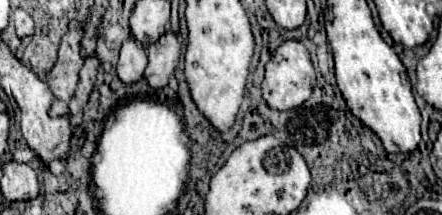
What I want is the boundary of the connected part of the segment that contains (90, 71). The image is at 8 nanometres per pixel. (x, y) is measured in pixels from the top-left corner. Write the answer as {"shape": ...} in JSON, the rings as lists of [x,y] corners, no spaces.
{"shape":[[[96,54],[94,56],[88,56],[82,70],[80,70],[80,82],[78,82],[78,88],[76,88],[76,94],[70,102],[70,124],[72,126],[78,126],[82,122],[82,108],[84,104],[88,102],[88,96],[94,88],[94,82],[96,82],[96,74],[98,74],[98,58]]]}

